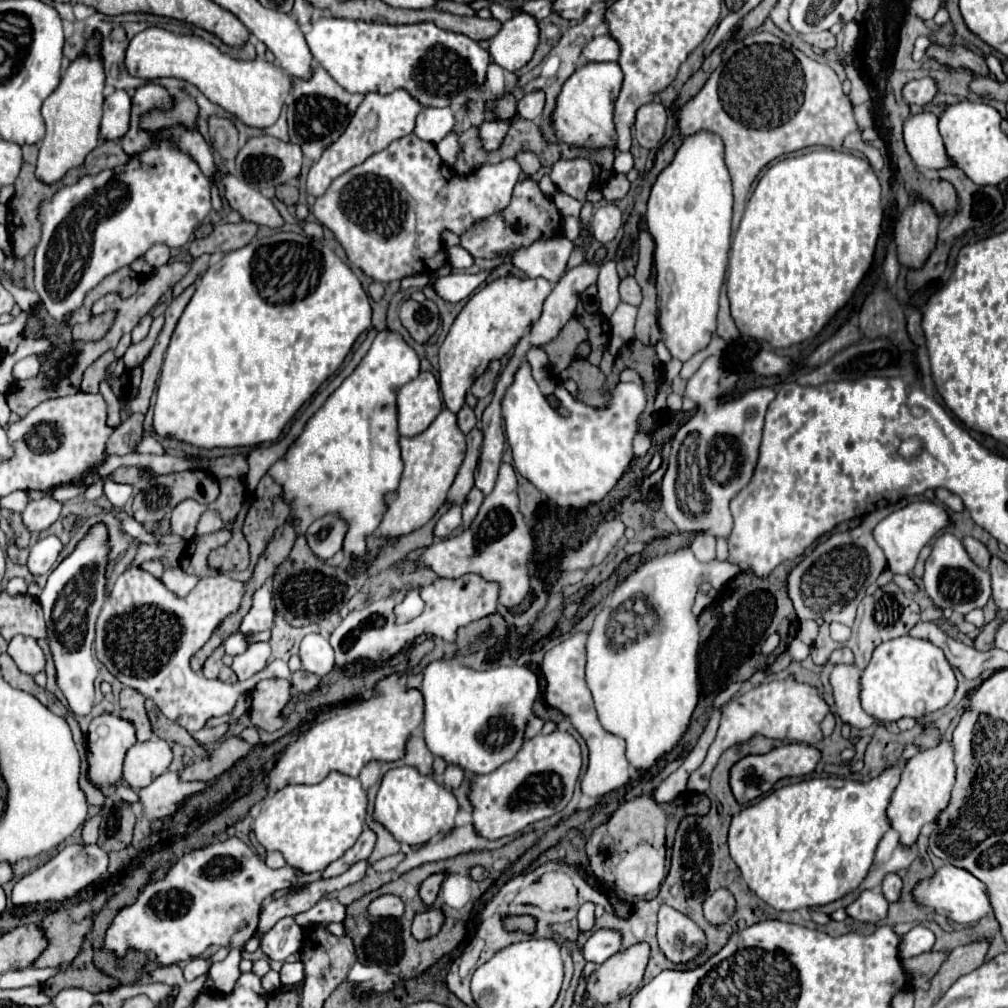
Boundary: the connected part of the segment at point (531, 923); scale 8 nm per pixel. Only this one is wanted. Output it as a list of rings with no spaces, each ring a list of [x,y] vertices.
[[[506,917],[504,925],[508,931],[526,931],[526,933],[534,933],[536,929],[536,921],[532,917]]]

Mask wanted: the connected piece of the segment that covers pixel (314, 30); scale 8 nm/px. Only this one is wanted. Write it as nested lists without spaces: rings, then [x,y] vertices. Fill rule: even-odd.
[[[320,15],[312,19],[312,27],[306,33],[306,43],[314,55],[314,59],[334,77],[338,85],[342,85],[348,93],[392,93],[394,89],[406,89],[414,99],[418,99],[424,107],[454,107],[460,109],[470,101],[470,93],[474,93],[486,77],[486,67],[490,61],[490,53],[484,51],[474,39],[444,31],[434,27],[434,23],[416,23],[416,25],[380,25],[366,23],[354,19],[338,19]]]

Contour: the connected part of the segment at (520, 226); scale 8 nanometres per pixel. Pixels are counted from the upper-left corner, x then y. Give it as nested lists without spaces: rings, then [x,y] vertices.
[[[532,177],[518,181],[512,193],[512,201],[500,213],[494,213],[460,235],[460,245],[474,257],[474,259],[494,259],[494,257],[512,257],[516,251],[530,247],[538,239],[550,239],[562,233],[562,215],[554,205],[552,197],[544,195],[538,183]]]

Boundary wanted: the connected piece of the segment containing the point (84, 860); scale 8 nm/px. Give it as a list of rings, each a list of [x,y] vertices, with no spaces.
[[[68,845],[56,857],[52,857],[46,865],[38,867],[36,871],[24,875],[12,889],[12,903],[14,905],[36,905],[46,901],[64,901],[74,897],[78,891],[92,885],[100,875],[108,869],[108,853],[102,851],[98,845]]]

